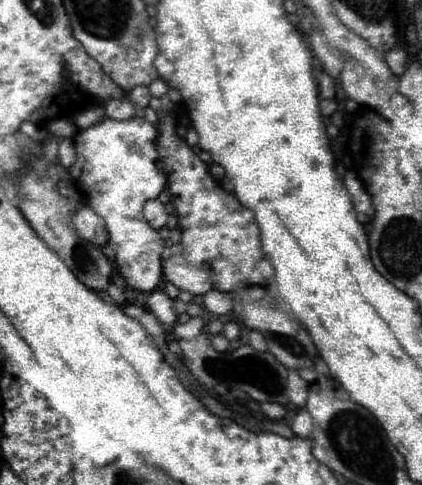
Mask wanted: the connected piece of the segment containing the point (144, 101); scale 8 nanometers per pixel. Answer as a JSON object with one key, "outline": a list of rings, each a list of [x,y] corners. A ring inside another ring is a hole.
{"outline":[[[141,85],[141,87],[135,87],[131,93],[127,93],[127,97],[135,105],[139,105],[139,107],[147,107],[149,105],[149,99],[151,99],[151,93],[149,93],[149,89],[145,85]]]}

